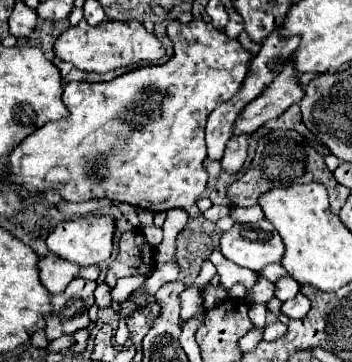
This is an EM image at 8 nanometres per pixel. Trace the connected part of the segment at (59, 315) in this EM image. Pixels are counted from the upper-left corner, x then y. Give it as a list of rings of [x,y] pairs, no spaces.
[[[74,278],[64,290],[64,294],[52,298],[54,314],[48,316],[46,322],[48,326],[44,330],[48,340],[56,340],[64,334],[72,334],[90,324],[88,310],[94,304],[94,288],[96,282]]]

